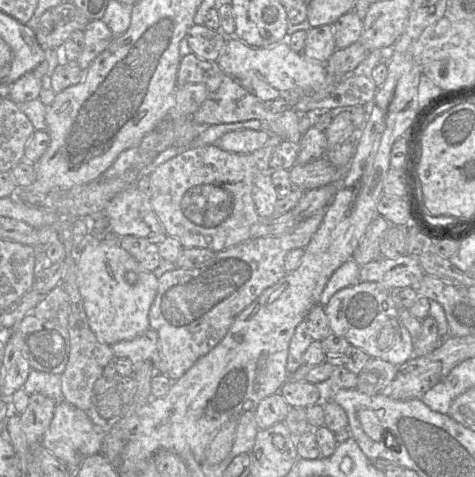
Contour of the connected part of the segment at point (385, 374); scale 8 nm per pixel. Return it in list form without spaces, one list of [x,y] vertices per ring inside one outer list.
[[[370,358],[357,375],[356,389],[367,395],[381,394],[395,378],[398,367],[381,359]]]

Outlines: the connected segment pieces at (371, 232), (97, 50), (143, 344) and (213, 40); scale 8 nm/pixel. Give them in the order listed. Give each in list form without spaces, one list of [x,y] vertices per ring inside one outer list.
[[[376,216],[369,224],[351,259],[361,267],[381,258],[381,239],[390,226],[385,218]]]
[[[101,19],[90,20],[83,33],[84,49],[77,64],[81,69],[87,70],[91,62],[110,45],[114,35]]]
[[[149,328],[131,340],[122,340],[111,345],[115,358],[126,358],[133,365],[143,361],[152,361],[158,352],[158,333]]]
[[[193,24],[187,31],[185,39],[192,53],[199,59],[216,61],[222,54],[226,40],[216,31],[204,24]]]

